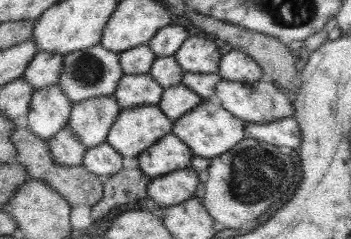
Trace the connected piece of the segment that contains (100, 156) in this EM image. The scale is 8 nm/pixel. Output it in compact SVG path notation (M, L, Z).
M104 142L94 148L86 149L81 165L88 172L92 172L92 174L104 179L120 172L120 169L126 164L125 159L110 144Z

